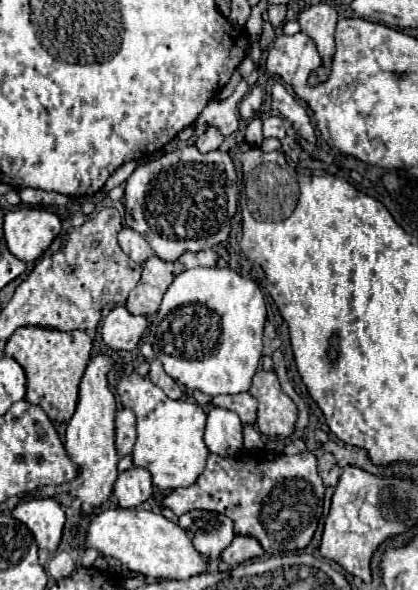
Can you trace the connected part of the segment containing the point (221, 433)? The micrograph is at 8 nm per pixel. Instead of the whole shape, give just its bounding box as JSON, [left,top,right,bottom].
[204,406,242,456]

